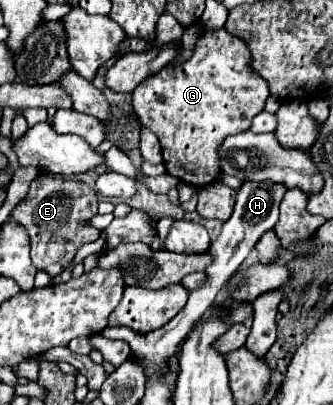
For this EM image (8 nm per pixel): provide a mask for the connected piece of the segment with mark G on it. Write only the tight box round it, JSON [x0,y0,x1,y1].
[133,29,269,187]

